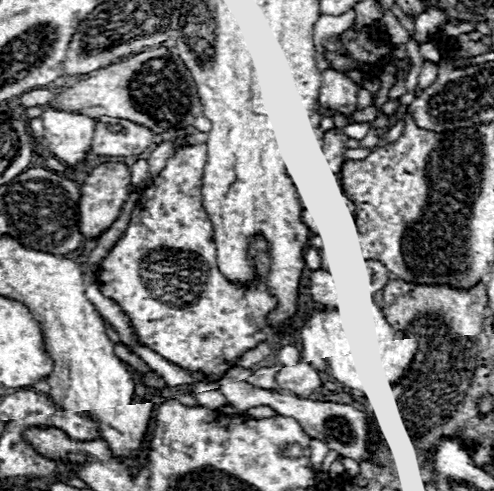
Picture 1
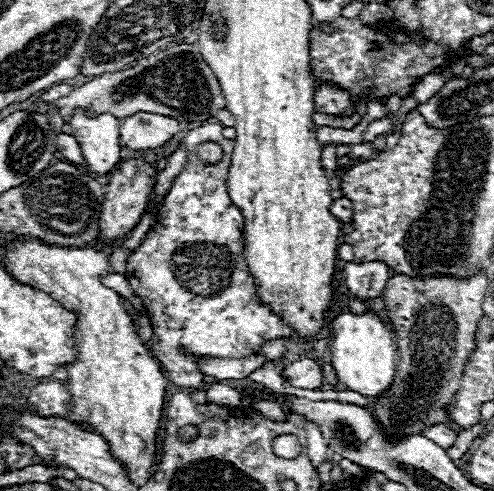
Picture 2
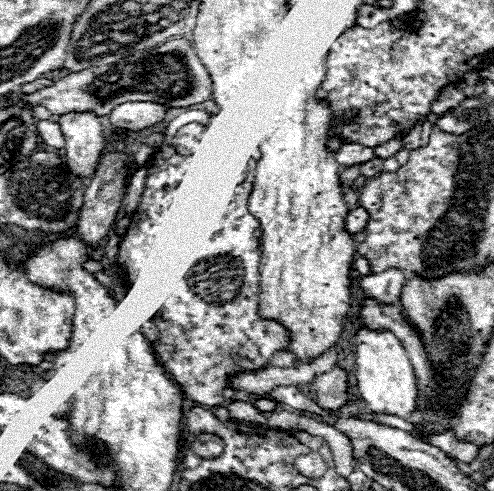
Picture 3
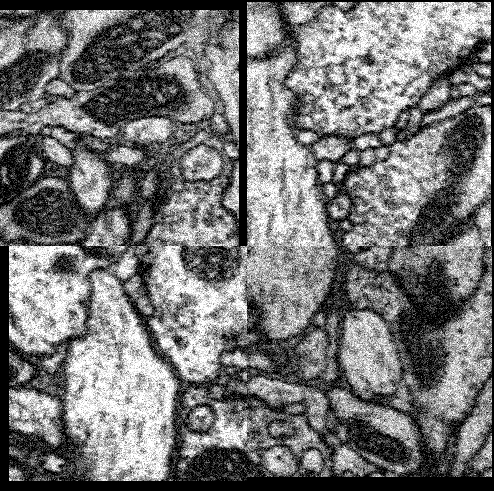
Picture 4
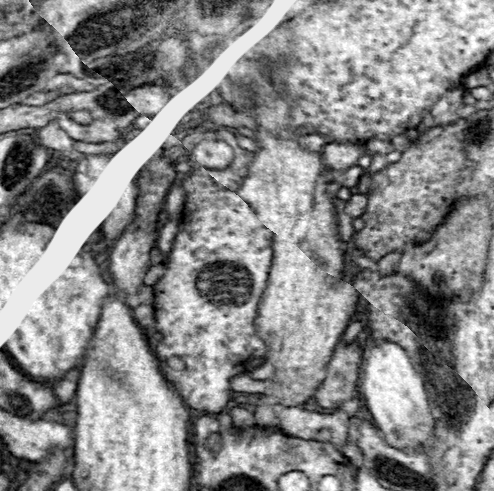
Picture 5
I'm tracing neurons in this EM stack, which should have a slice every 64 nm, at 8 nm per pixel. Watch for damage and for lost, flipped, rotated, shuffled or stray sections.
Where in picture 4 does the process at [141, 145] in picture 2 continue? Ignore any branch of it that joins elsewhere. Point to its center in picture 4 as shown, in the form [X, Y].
[144, 130]

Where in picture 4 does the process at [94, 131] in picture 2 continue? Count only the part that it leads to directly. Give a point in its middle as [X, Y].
[91, 179]

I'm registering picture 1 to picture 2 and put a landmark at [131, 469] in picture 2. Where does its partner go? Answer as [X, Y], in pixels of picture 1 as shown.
[126, 475]

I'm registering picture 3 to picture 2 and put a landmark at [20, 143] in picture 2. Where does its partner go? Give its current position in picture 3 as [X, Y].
[4, 130]

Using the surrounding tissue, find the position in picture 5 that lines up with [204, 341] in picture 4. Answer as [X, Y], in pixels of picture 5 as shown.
[213, 368]

